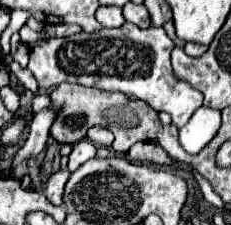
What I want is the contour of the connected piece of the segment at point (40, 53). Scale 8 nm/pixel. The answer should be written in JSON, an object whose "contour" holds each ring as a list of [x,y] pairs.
{"contour":[[[125,23],[117,29],[101,29],[97,33],[77,33],[71,37],[47,39],[29,47],[27,68],[39,81],[41,89],[55,89],[63,81],[97,87],[105,91],[123,91],[135,99],[149,103],[155,111],[171,115],[177,127],[183,127],[193,111],[203,105],[201,91],[177,79],[171,67],[171,51],[175,43],[165,35],[163,27],[141,29]]]}

